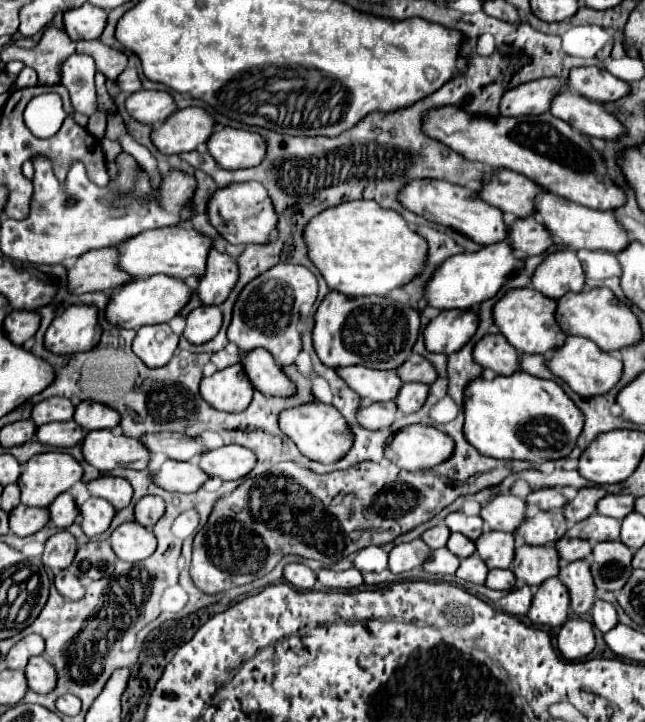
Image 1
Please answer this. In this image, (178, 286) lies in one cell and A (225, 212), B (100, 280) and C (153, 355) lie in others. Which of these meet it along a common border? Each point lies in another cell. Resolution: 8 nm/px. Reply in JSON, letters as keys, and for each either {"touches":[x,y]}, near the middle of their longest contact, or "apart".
{"A":"apart","B":{"touches":[124,285]},"C":{"touches":[152,324]}}

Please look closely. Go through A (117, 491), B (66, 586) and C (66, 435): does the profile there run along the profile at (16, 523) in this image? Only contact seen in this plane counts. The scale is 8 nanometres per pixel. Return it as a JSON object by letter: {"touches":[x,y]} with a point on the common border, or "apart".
{"A":"apart","B":"apart","C":"apart"}

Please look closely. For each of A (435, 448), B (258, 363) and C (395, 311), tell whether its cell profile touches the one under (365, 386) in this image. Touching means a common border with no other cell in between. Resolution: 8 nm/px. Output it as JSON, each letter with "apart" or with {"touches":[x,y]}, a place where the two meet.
{"A":"apart","B":"apart","C":{"touches":[366,366]}}

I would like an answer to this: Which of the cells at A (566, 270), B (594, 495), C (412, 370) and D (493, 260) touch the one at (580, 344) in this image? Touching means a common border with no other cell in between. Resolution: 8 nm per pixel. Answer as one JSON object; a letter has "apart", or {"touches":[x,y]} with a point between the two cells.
{"A":"apart","B":"apart","C":"apart","D":"apart"}

